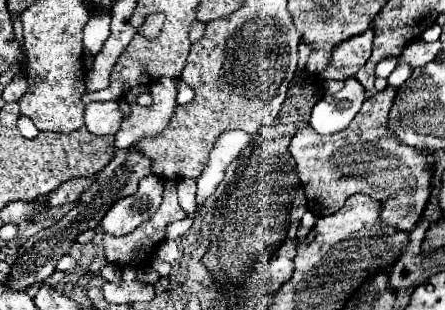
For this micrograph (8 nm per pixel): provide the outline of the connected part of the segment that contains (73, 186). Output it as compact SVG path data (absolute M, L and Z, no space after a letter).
M80 177L80 179L70 179L62 183L58 189L46 195L46 205L48 207L60 207L64 203L76 203L80 195L92 185L92 177Z

